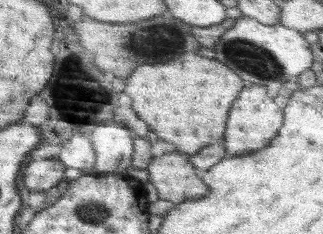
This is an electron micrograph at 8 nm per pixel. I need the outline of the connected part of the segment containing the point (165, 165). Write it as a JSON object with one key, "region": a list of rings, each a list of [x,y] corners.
{"region":[[[175,150],[161,155],[151,163],[149,172],[163,200],[184,203],[209,194],[209,184],[201,179],[203,172],[193,165],[190,154]]]}

